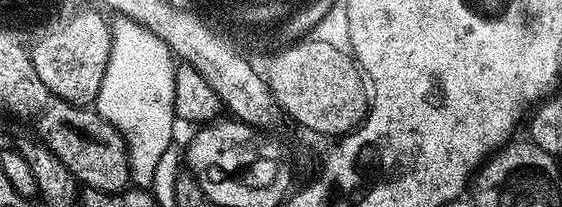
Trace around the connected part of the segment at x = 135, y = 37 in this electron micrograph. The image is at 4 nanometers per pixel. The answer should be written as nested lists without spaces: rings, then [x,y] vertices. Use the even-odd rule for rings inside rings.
[[[119,16],[113,17],[110,25],[112,28],[110,60],[106,64],[106,76],[102,76],[102,88],[96,97],[94,109],[119,130],[124,141],[128,143],[131,181],[137,187],[148,188],[156,178],[156,169],[159,168],[164,153],[172,146],[172,129],[178,126],[174,108],[174,72],[178,62],[172,49],[162,40],[158,40],[158,36],[150,32],[150,28],[142,28],[142,24]]]

